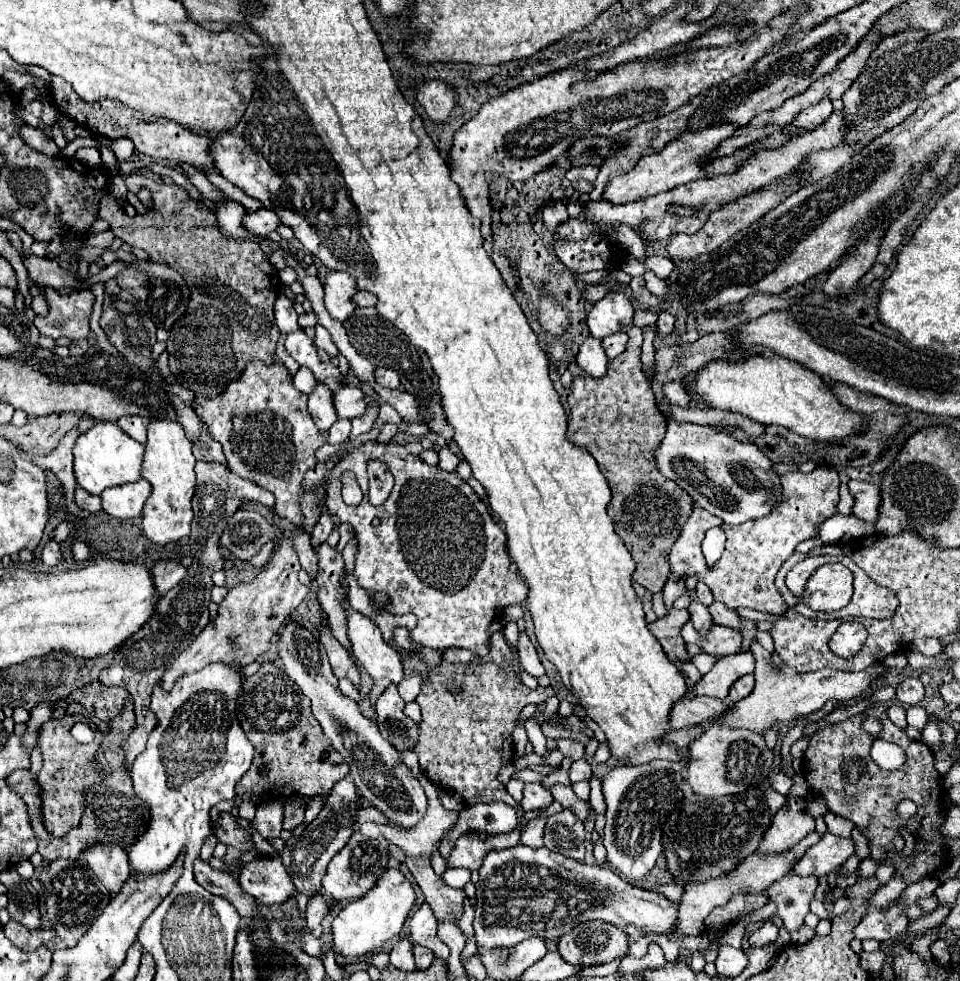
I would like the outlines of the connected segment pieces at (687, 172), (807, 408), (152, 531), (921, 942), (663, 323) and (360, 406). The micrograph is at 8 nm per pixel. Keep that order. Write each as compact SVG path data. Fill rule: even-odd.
M716 124L716 126L710 126L710 128L698 130L698 132L680 134L678 138L668 142L660 152L644 156L630 172L614 178L606 186L602 198L606 202L612 202L612 204L628 204L628 202L644 200L644 198L660 194L660 192L668 192L676 186L682 186L682 184L688 184L688 182L694 182L694 180L700 180L700 178L706 178L708 172L704 170L702 158L708 158L720 146L720 142L734 136L736 130L738 128L734 128L734 124Z
M750 356L738 362L712 360L700 370L696 376L696 392L714 408L744 414L760 424L786 426L810 440L838 440L864 428L862 416L848 412L826 390L828 386L818 374L782 356Z
M150 420L148 424L148 442L142 464L142 478L152 484L152 494L144 504L142 528L148 540L154 544L168 544L186 538L190 532L192 496L196 484L196 458L192 454L192 444L188 442L184 428L174 420Z
M934 930L930 934L921 936L921 938L918 939L918 949L914 952L916 952L921 958L924 958L924 960L928 960L928 962L934 960L930 951L930 945L935 939L938 939L938 932Z
M661 310L658 314L658 322L655 324L657 335L664 337L674 330L674 316L668 314L667 310Z
M346 386L338 392L334 392L334 406L338 412L338 418L356 418L364 416L366 408L370 404L370 396L364 394L360 388Z

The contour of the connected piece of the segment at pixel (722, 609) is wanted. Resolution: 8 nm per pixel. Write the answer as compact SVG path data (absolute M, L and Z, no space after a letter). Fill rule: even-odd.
M712 602L708 610L710 610L710 614L712 614L714 624L722 624L722 626L730 626L732 630L740 630L740 626L742 626L740 616L738 616L734 610L726 608L726 604L722 604L722 602Z

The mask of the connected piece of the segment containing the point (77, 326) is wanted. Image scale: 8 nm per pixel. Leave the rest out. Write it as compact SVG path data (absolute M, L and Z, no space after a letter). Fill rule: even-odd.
M46 288L44 296L50 310L46 316L34 318L34 326L42 336L50 336L54 340L62 336L68 336L70 340L82 340L88 336L88 318L94 304L94 294L90 290L78 290L62 296L54 288Z

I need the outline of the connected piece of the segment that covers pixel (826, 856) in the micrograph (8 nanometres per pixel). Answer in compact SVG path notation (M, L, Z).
M824 834L814 846L806 850L806 856L794 866L798 876L828 876L832 870L842 866L846 858L854 854L854 842L834 836L834 834Z

